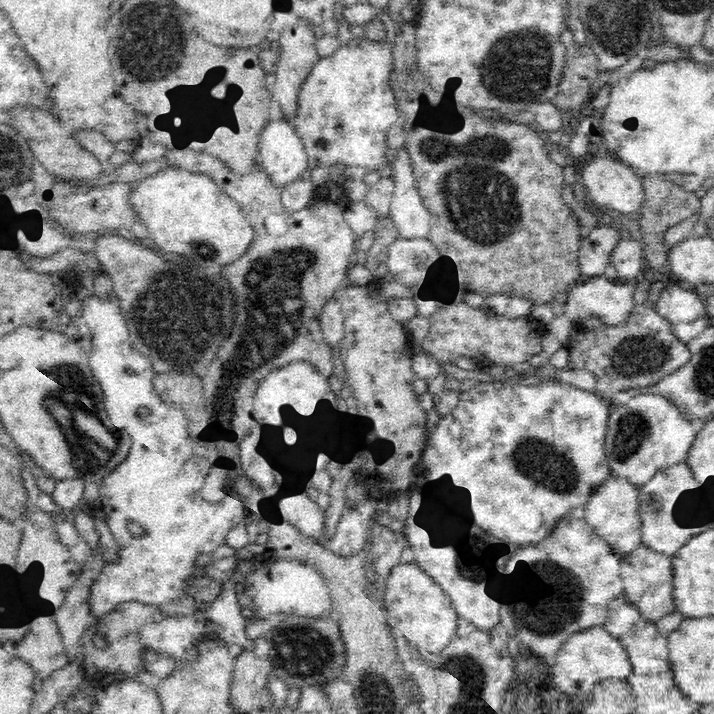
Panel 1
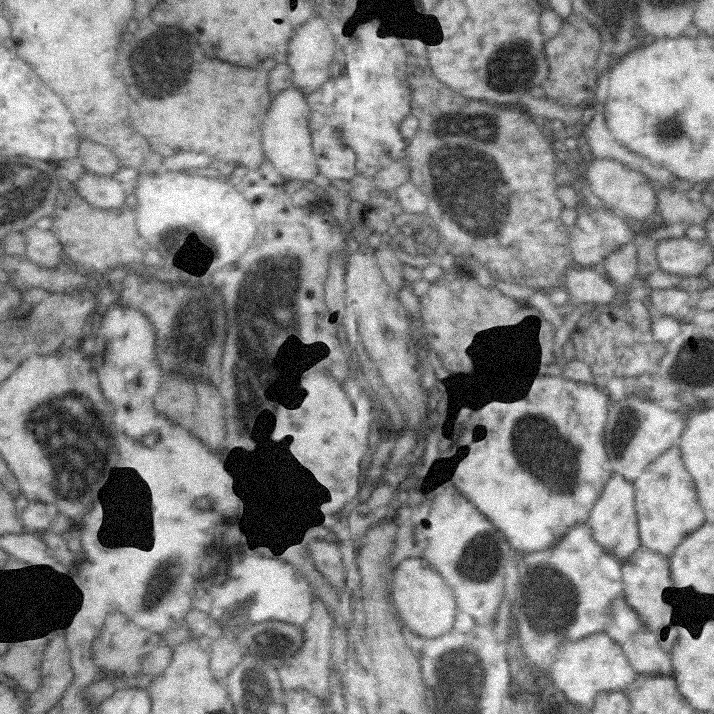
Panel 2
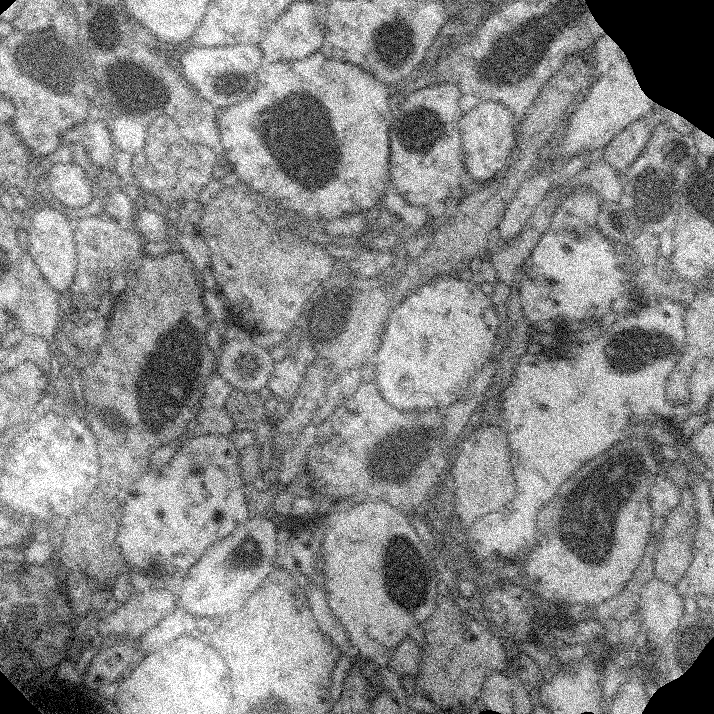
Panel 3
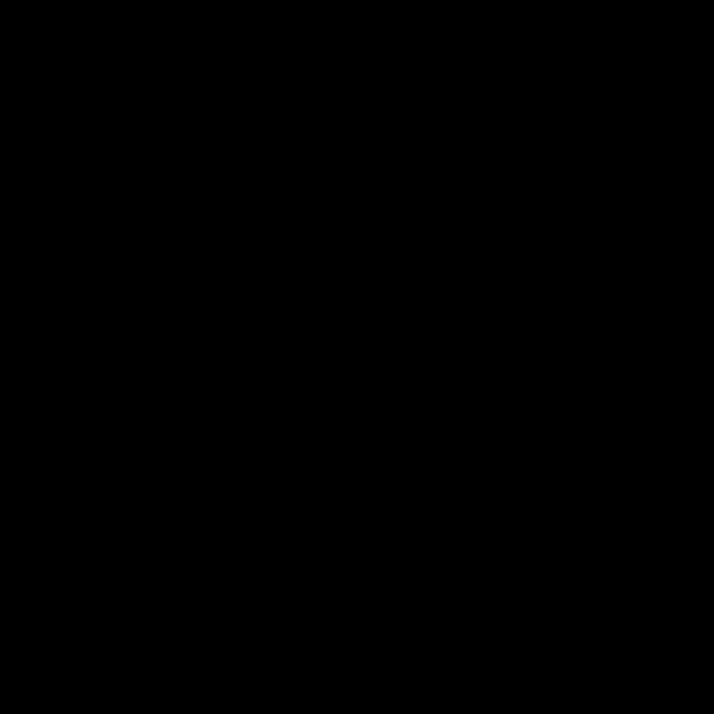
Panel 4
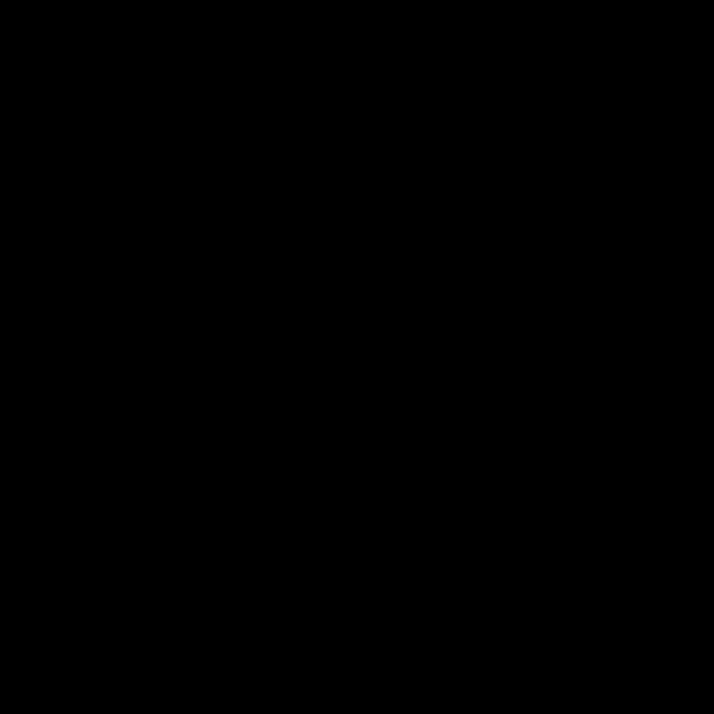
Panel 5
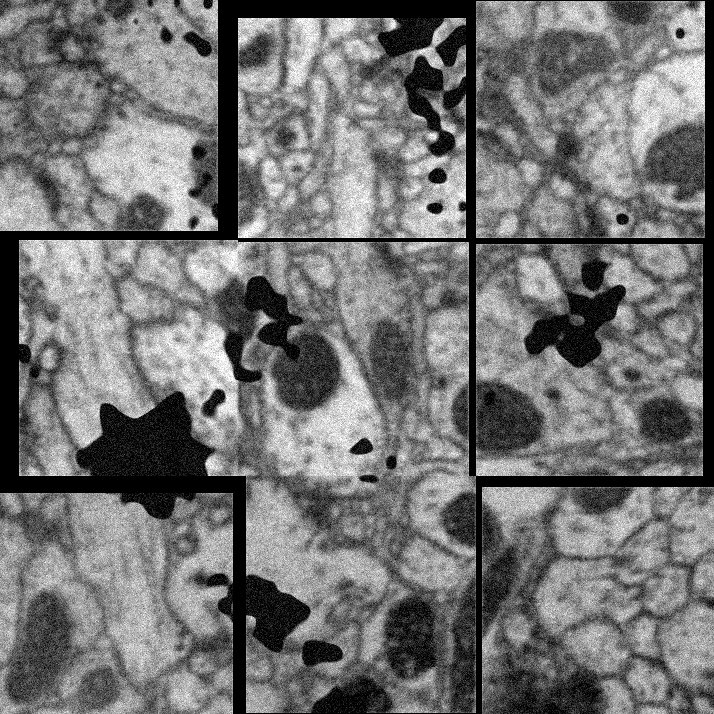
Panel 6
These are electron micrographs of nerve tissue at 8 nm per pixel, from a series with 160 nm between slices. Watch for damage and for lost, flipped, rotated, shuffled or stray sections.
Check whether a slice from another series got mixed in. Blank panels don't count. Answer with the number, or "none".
none

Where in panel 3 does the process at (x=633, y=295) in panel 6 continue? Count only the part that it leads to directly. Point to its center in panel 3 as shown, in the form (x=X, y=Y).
(x=69, y=183)

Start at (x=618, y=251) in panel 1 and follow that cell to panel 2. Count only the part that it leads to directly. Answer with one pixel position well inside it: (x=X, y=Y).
(x=621, y=267)

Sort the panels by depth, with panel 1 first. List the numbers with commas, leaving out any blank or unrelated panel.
1, 2, 3, 6

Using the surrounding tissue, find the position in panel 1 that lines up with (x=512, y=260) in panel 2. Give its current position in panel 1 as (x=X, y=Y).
(x=515, y=273)

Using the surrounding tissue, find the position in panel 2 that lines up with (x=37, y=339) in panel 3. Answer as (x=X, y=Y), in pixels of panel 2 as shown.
(x=579, y=119)

